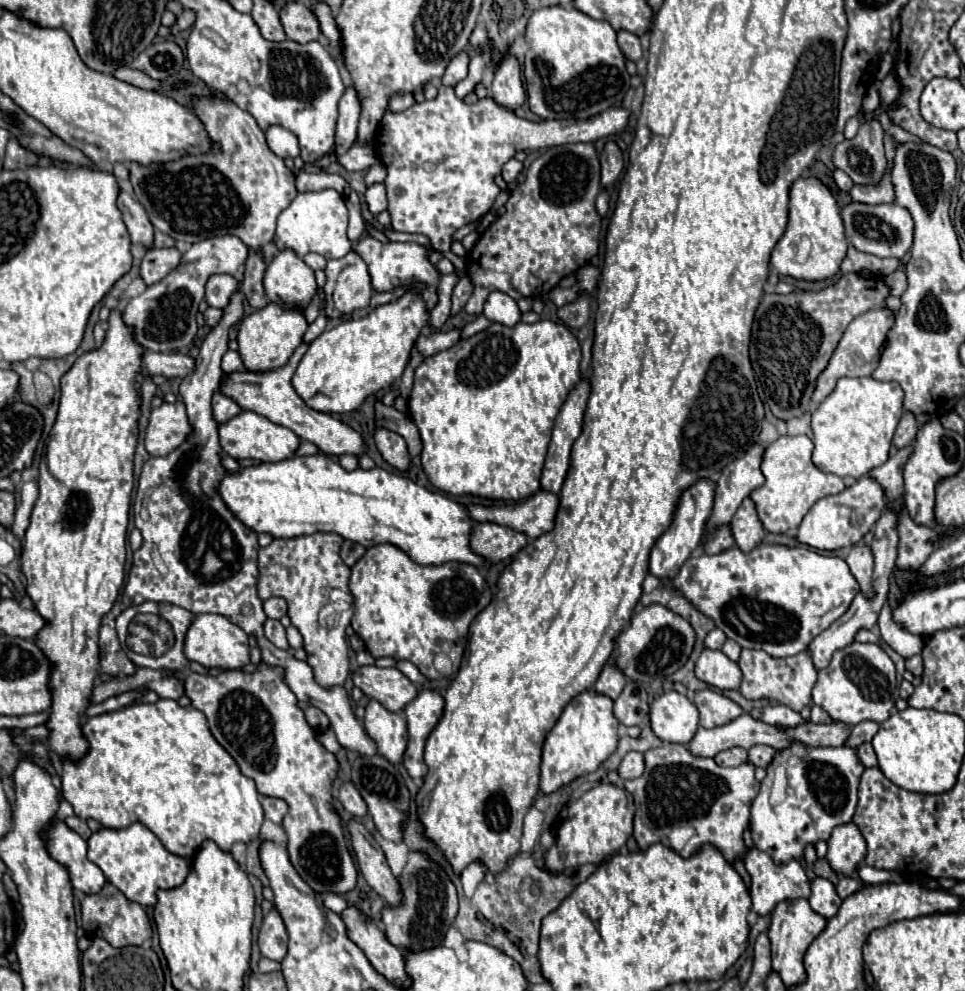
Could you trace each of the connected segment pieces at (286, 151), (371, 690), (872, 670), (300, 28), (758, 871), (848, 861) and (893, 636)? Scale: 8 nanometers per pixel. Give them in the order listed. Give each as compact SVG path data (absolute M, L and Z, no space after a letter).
M271 125L267 131L265 131L265 137L267 137L267 145L269 149L279 155L279 157L299 157L301 149L299 149L299 141L297 137L283 129L281 125Z
M363 665L353 673L353 685L389 711L403 711L403 705L417 697L417 689L395 667L381 669L377 665Z
M851 643L847 649L839 649L829 667L819 671L817 683L813 687L813 703L823 707L833 721L841 721L847 725L857 725L861 721L883 723L889 717L893 703L893 691L897 687L895 681L895 665L889 655L871 643Z
M285 3L281 9L281 23L287 37L297 43L317 41L321 35L319 21L311 7L307 7L305 3Z
M753 847L745 855L745 869L751 877L751 899L753 899L751 911L755 911L757 915L769 915L777 907L777 903L781 903L785 899L809 897L809 877L803 869L801 861L797 861L797 859L791 859L785 865L777 865L769 853Z
M853 821L837 825L827 845L829 845L829 851L827 851L829 865L833 867L833 871L843 875L855 873L867 853L865 839Z
M885 603L883 605L883 613L879 613L879 633L881 639L893 649L897 651L903 659L909 659L917 653L921 653L923 649L923 639L915 637L911 633L903 633L903 629L895 629L895 623L891 621L891 609Z

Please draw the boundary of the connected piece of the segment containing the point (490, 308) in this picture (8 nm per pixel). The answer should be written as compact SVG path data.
M491 293L485 301L483 315L489 321L501 323L505 327L515 327L521 321L521 311L519 311L517 303L511 297L507 297L505 293Z

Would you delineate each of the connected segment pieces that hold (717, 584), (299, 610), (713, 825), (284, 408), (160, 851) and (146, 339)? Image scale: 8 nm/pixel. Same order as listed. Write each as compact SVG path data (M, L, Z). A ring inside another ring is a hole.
M759 543L753 551L743 553L739 547L725 549L717 555L699 555L685 561L681 571L669 579L671 589L679 589L697 611L713 619L727 639L733 639L741 649L763 649L771 657L791 657L809 647L809 643L833 621L837 621L851 605L851 599L861 591L841 557L815 551L811 547L787 547Z
M313 533L311 537L295 537L295 541L287 541L287 539L273 539L271 545L259 549L259 583L257 583L257 591L259 597L283 597L287 601L287 615L293 623L293 627L299 629L299 633L303 635L303 649L307 651L307 663L313 669L315 681L323 687L323 689L333 689L337 685L343 685L347 675L349 675L349 647L345 641L345 629L349 625L349 621L341 619L343 611L339 611L339 615L331 615L329 617L329 628L321 627L317 621L317 613L323 605L329 603L329 597L333 593L333 589L343 591L345 595L351 595L348 587L350 577L350 568L341 561L339 557L339 547L343 543L343 537L335 535L335 533Z
M669 743L665 747L649 749L645 753L645 773L637 779L625 781L623 787L633 795L639 821L635 819L633 837L645 849L657 837L649 837L649 829L659 831L665 825L693 827L697 833L689 839L683 855L689 857L703 843L715 845L727 861L745 855L743 831L749 825L749 809L759 793L755 779L755 765L743 763L739 767L721 767L711 757L693 755L685 745Z
M301 343L291 361L287 365L283 365L281 369L275 371L265 371L265 373L255 373L255 371L235 371L235 373L227 373L219 385L219 391L227 397L231 397L235 403L239 403L241 409L249 409L255 411L263 417L267 417L269 421L289 427L295 435L299 435L301 439L307 439L311 443L315 443L323 453L327 455L343 455L343 453L353 453L353 455L361 455L363 449L363 441L361 435L355 433L349 425L341 423L339 419L331 417L329 413L321 413L315 411L311 407L305 405L305 401L295 393L291 379L297 371L297 363L301 361L301 357L305 355L305 351L309 349L309 343Z
M133 823L125 829L101 829L89 837L87 845L87 857L99 865L107 881L113 883L129 901L135 901L143 907L157 903L155 893L159 889L175 889L183 885L191 871L191 863L169 853L143 823Z
M211 237L191 245L191 249L181 257L181 263L163 281L147 287L145 293L129 299L123 311L123 323L133 331L133 339L147 351L179 351L193 343L197 335L197 309L203 301L205 283L215 273L235 275L247 261L249 249L239 241L239 237Z

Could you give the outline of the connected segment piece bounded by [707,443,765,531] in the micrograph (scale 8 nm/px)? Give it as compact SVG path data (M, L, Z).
M759 443L753 445L741 459L737 459L727 471L721 473L715 489L713 513L707 523L709 531L721 523L729 523L741 501L763 485L765 481L761 473L763 451L765 451L763 445Z

